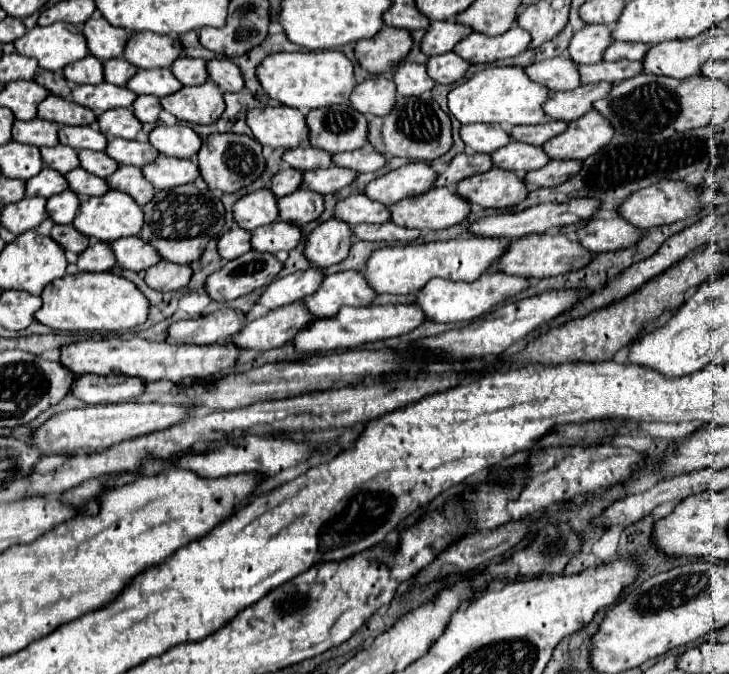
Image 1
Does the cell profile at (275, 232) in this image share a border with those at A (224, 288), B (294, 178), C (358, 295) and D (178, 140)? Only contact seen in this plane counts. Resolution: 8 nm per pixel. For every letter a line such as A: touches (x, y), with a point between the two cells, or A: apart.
A: touches (262, 252)
B: apart
C: apart
D: apart

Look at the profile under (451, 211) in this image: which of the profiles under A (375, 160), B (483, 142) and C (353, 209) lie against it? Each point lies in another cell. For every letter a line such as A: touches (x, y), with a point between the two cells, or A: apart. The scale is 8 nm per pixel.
A: apart
B: apart
C: touches (389, 212)

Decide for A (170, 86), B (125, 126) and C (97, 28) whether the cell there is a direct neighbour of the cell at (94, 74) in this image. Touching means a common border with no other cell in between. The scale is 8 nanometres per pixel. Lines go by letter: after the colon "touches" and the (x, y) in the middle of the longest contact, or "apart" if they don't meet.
A: apart
B: apart
C: touches (96, 57)

